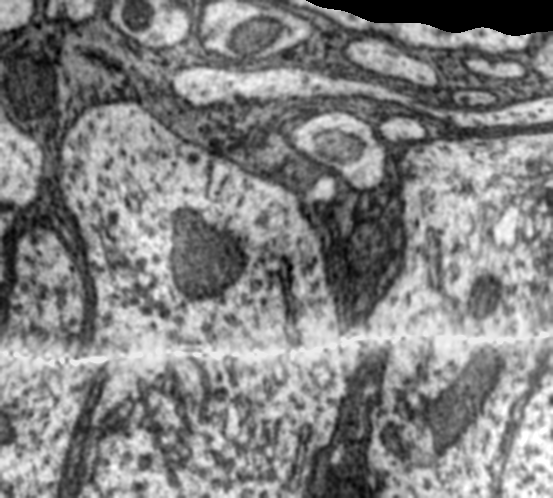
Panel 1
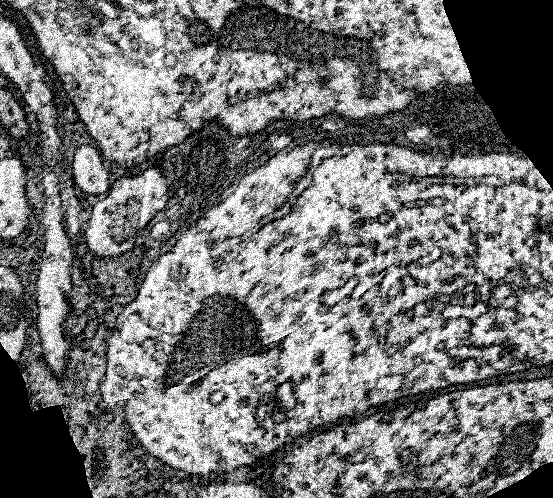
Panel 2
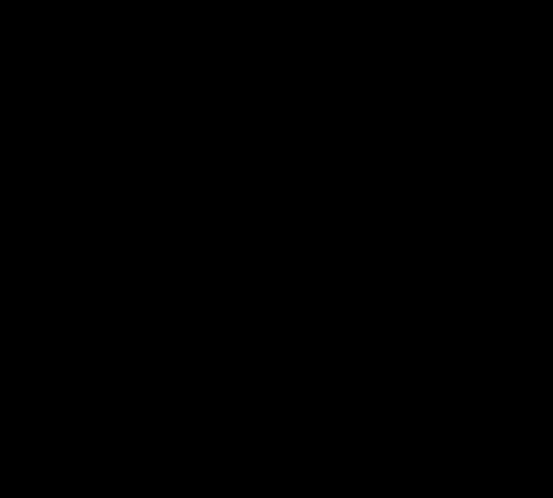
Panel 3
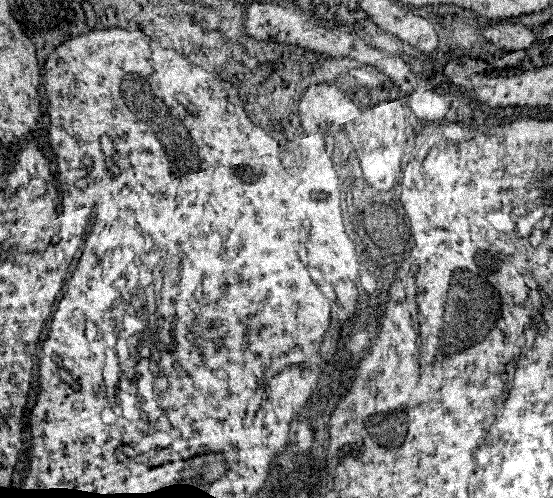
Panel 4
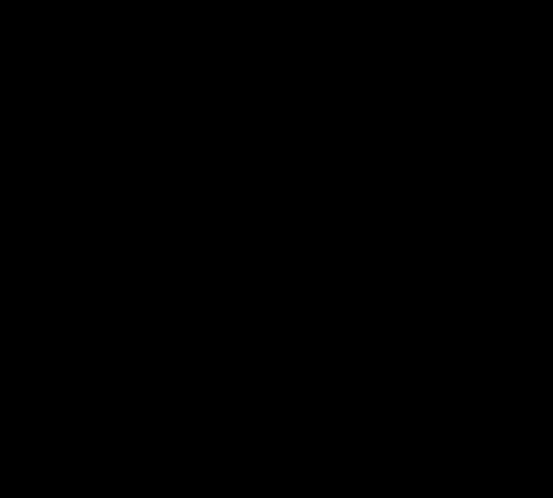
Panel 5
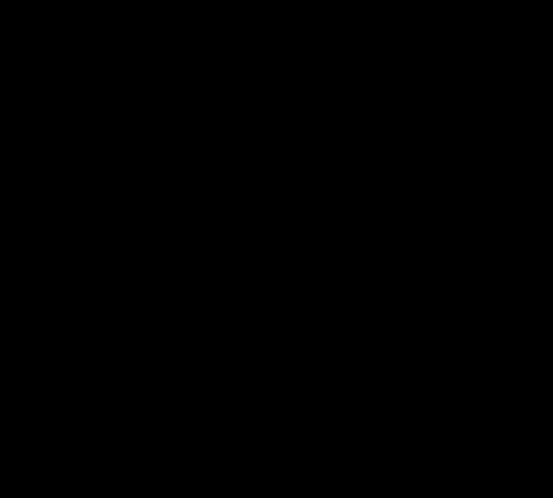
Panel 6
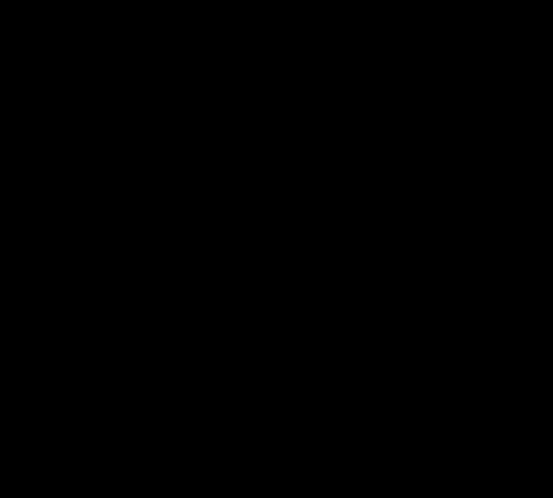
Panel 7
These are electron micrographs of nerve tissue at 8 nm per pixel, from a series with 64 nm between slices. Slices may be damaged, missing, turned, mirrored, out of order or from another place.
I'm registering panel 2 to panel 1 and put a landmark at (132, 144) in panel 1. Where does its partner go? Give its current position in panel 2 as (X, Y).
(164, 405)

